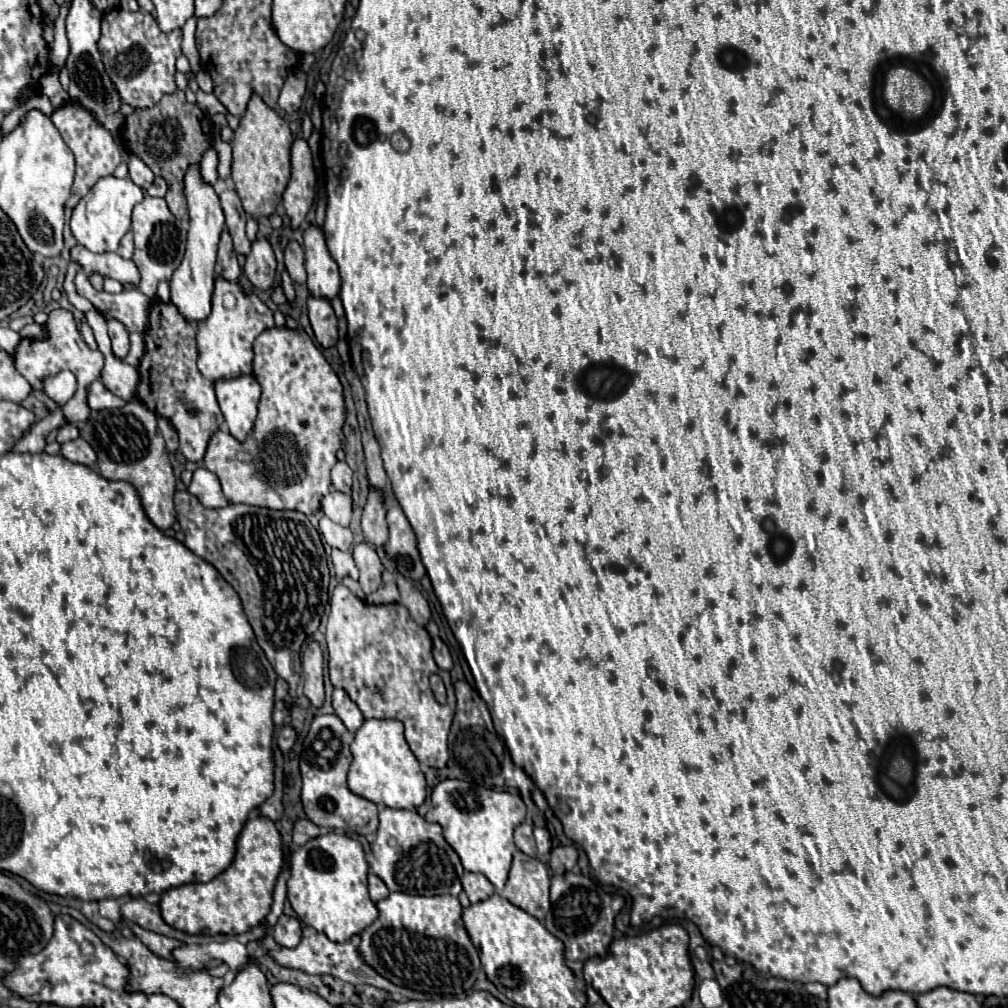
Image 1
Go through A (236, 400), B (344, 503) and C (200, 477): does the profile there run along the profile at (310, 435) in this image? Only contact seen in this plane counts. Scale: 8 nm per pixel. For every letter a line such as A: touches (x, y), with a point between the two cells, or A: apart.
A: touches (256, 417)
B: touches (323, 497)
C: touches (219, 481)

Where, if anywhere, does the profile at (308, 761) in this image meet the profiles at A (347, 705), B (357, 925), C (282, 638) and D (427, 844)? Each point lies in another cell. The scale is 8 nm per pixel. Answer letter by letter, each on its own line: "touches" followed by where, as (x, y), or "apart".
A: touches (343, 724)
B: touches (338, 831)
C: apart
D: touches (378, 820)

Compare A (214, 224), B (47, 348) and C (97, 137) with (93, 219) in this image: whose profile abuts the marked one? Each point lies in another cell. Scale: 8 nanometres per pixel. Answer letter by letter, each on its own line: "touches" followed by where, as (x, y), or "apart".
A: apart
B: apart
C: touches (91, 188)

